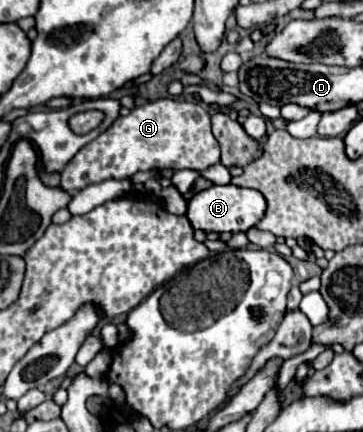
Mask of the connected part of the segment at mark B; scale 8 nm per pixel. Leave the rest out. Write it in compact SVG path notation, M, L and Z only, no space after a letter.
M225 184L225 186L209 186L197 194L193 194L193 198L189 200L187 206L187 218L191 222L191 226L195 230L203 230L207 234L215 232L215 234L223 234L223 232L245 232L251 226L255 226L263 214L265 214L265 198L251 188L239 188L233 184Z

